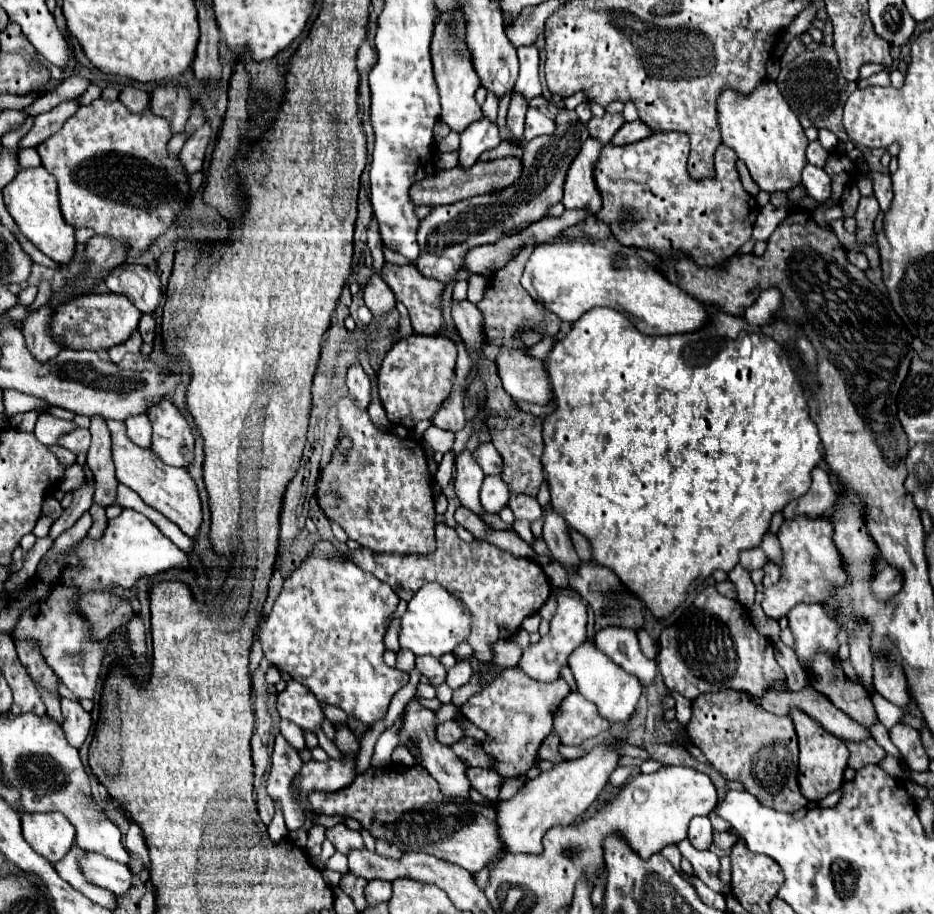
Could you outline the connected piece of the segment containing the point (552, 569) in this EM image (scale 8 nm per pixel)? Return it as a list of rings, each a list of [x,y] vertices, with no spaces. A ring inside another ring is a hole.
[[[550,562],[543,567],[543,571],[553,587],[568,585],[567,571],[558,562]]]

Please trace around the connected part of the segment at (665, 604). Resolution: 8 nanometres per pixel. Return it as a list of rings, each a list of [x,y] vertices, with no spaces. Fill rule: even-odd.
[[[768,289],[760,295],[760,299],[754,303],[754,307],[746,309],[744,319],[728,315],[728,313],[712,313],[712,323],[696,333],[688,335],[664,335],[664,337],[652,337],[642,335],[624,315],[620,315],[614,309],[606,307],[594,307],[574,327],[570,333],[560,339],[550,355],[548,355],[548,375],[550,383],[556,395],[556,411],[544,417],[544,455],[542,455],[542,467],[546,473],[546,483],[552,495],[552,509],[564,517],[564,521],[580,531],[590,541],[590,551],[594,555],[594,561],[602,567],[610,567],[642,603],[646,603],[648,611],[664,611],[662,619],[670,617],[676,607],[680,607],[688,595],[688,587],[692,581],[706,579],[716,569],[732,571],[738,565],[738,555],[744,549],[754,549],[762,543],[764,533],[770,527],[772,515],[782,511],[792,499],[802,497],[810,489],[810,471],[822,461],[822,455],[818,451],[820,437],[816,435],[814,421],[808,415],[808,405],[804,399],[804,391],[800,385],[800,379],[788,365],[788,353],[782,345],[778,345],[774,339],[766,337],[760,329],[760,325],[770,323],[772,315],[782,307],[782,295],[778,289]],[[748,333],[754,345],[754,351],[748,359],[742,359],[738,355],[740,337]]]

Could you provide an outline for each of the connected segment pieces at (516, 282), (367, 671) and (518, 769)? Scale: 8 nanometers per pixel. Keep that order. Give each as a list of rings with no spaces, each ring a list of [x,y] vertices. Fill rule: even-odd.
[[[526,239],[520,247],[520,253],[508,261],[506,267],[498,269],[492,277],[496,277],[496,285],[490,285],[486,289],[484,299],[480,301],[480,311],[484,317],[482,329],[486,335],[486,341],[498,345],[498,347],[532,347],[538,341],[542,341],[544,337],[552,337],[560,331],[562,321],[558,319],[558,315],[554,315],[552,311],[546,311],[546,307],[542,307],[542,303],[538,303],[536,299],[532,299],[528,295],[528,291],[520,285],[520,277],[524,271],[524,265],[530,257],[530,253],[534,251],[534,247],[540,245],[534,239]]]
[[[320,541],[316,543],[312,555],[284,581],[276,605],[262,623],[260,639],[264,657],[276,667],[288,671],[298,683],[306,685],[316,699],[340,707],[348,715],[358,717],[362,723],[376,723],[386,717],[394,693],[410,679],[408,673],[390,669],[382,659],[382,639],[386,633],[384,623],[394,613],[398,601],[398,595],[388,583],[382,583],[350,561],[342,561],[340,551],[336,551],[328,541]]]
[[[510,667],[498,671],[496,679],[488,685],[484,683],[482,689],[460,707],[460,713],[486,733],[482,749],[494,759],[492,769],[498,771],[502,779],[522,777],[538,761],[538,749],[552,733],[554,713],[568,693],[570,687],[564,679],[540,683],[526,677],[520,667]]]

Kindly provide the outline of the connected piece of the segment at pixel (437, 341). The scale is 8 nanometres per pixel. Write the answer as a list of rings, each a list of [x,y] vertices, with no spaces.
[[[410,335],[398,341],[378,371],[378,393],[388,421],[414,429],[418,421],[430,419],[452,391],[456,355],[456,345],[442,335]]]

